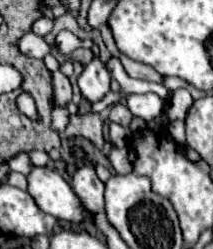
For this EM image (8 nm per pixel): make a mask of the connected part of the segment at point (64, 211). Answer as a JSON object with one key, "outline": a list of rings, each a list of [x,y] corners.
{"outline":[[[49,167],[31,169],[27,175],[27,193],[35,199],[41,211],[57,219],[81,221],[83,217],[89,217],[69,183]]]}

